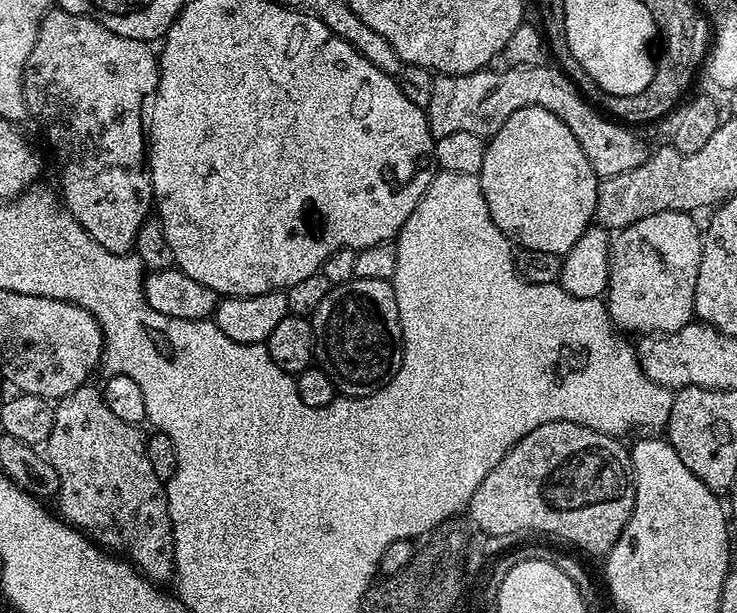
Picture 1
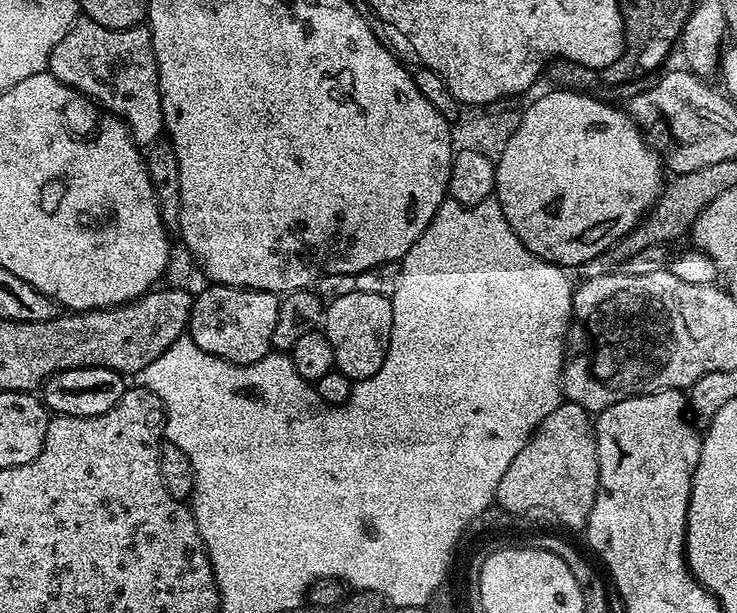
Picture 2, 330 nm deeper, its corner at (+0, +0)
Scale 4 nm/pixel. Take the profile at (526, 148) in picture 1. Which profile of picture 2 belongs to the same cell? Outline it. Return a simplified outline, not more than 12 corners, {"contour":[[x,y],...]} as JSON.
{"contour":[[529,103],[494,199],[565,270],[635,228],[666,180],[627,111]]}

